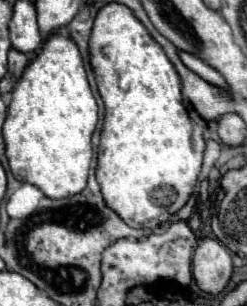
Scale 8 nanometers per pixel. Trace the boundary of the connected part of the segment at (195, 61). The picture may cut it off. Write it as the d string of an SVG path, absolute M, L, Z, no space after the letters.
M178 51L178 55L180 55L182 63L184 63L190 71L194 71L194 73L196 73L196 75L200 75L202 79L206 79L210 85L220 87L220 89L226 89L226 87L228 87L228 85L226 85L226 81L224 81L224 77L222 77L214 67L210 67L208 63L204 63L202 59L198 59L196 55L186 53L186 51Z

